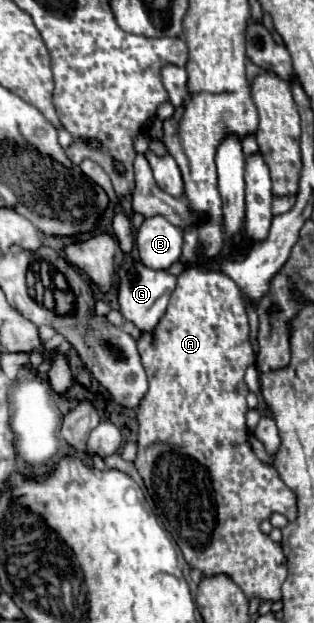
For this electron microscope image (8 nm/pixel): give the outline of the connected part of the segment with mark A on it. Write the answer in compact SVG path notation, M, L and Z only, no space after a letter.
M190 267L186 269L180 277L178 277L178 285L170 295L170 303L168 309L164 313L164 317L160 319L158 327L152 333L142 333L140 341L138 341L138 353L142 357L142 365L146 369L148 381L150 381L150 389L146 393L146 397L140 403L138 409L138 455L136 455L136 469L140 473L140 477L144 479L144 485L148 489L148 493L154 499L156 505L156 513L160 515L164 527L170 531L170 535L174 537L174 541L178 543L178 547L184 553L184 559L188 561L190 567L200 569L202 575L218 575L218 573L226 573L234 579L234 583L244 591L246 597L258 597L260 601L278 601L280 599L280 587L286 579L286 557L282 553L280 543L274 543L268 535L262 535L260 531L260 523L264 519L270 519L272 513L282 513L282 515L296 515L296 499L294 493L282 483L280 475L270 467L264 465L262 461L258 461L258 457L252 453L250 443L248 443L248 429L246 429L246 395L248 395L248 387L244 383L244 371L254 365L256 355L254 355L254 347L250 343L250 325L248 325L248 315L246 315L246 307L242 303L242 291L240 287L224 273L220 271L202 271L200 267Z

